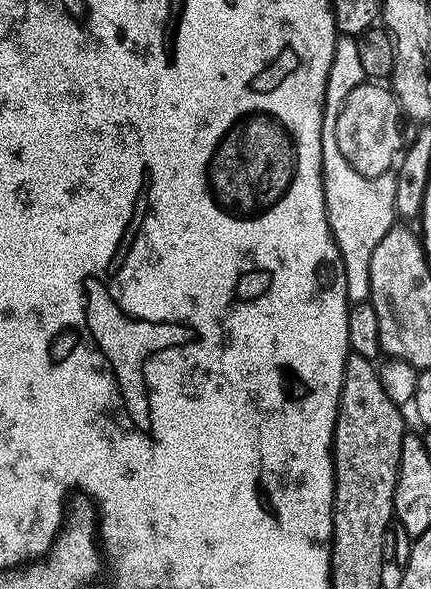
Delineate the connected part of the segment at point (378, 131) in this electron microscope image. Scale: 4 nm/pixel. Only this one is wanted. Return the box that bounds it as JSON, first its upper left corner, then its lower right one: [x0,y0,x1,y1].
[333,81,403,179]

